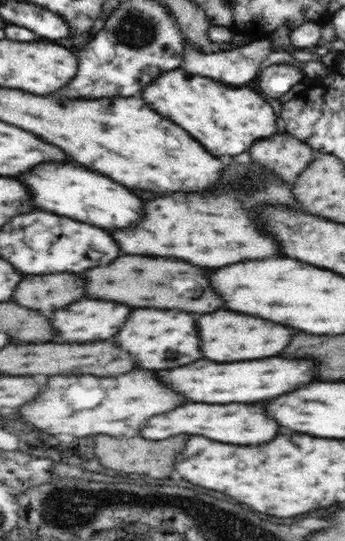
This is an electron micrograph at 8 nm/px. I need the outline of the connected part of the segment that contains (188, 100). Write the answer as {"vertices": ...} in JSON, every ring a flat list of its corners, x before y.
{"vertices":[[185,68,166,71,157,77,157,81,149,82,149,87,141,91,141,99,145,99,153,111,189,131,189,135,193,135,211,155,241,155,253,145,253,141,275,133,277,117,273,107,255,91,247,86,231,89,210,77,189,73]]}

